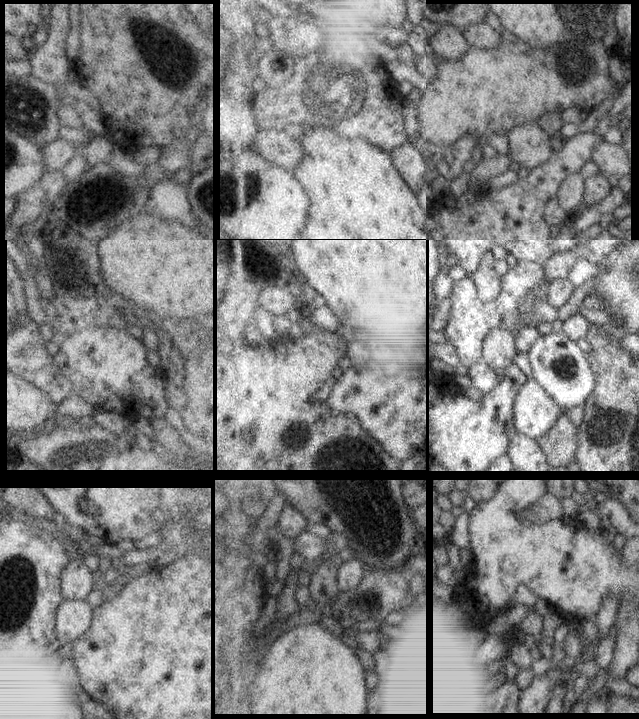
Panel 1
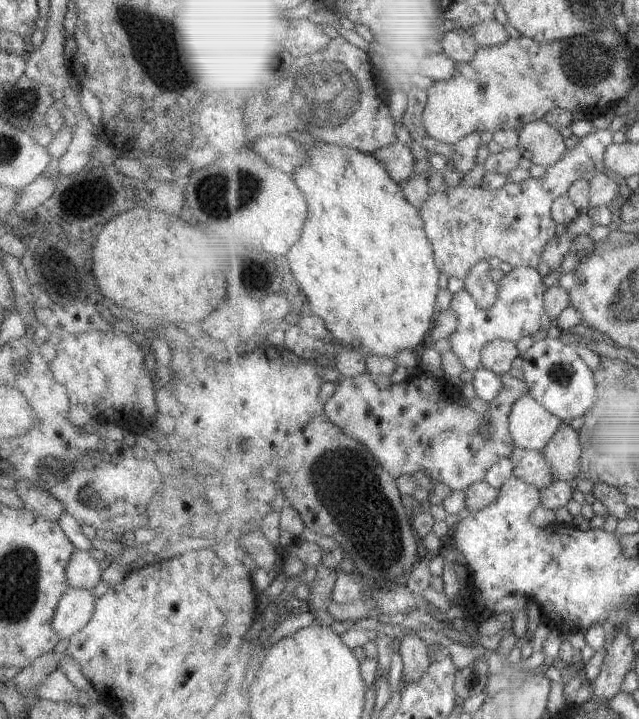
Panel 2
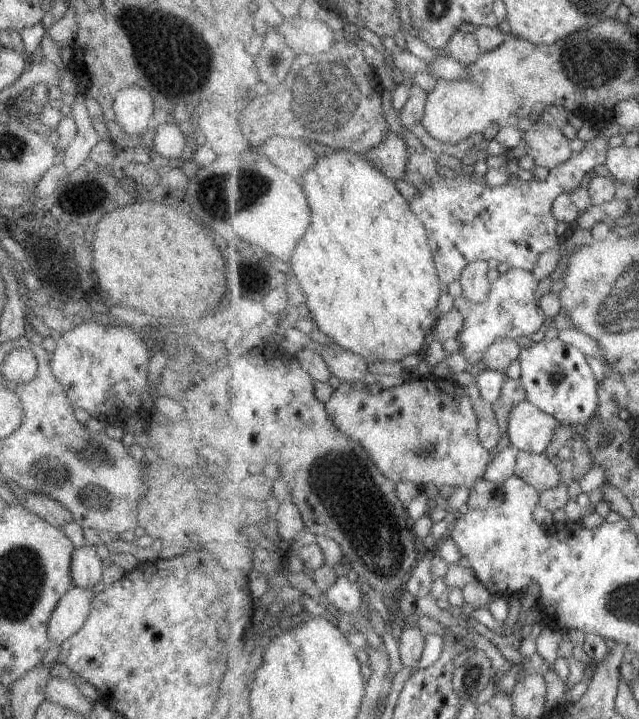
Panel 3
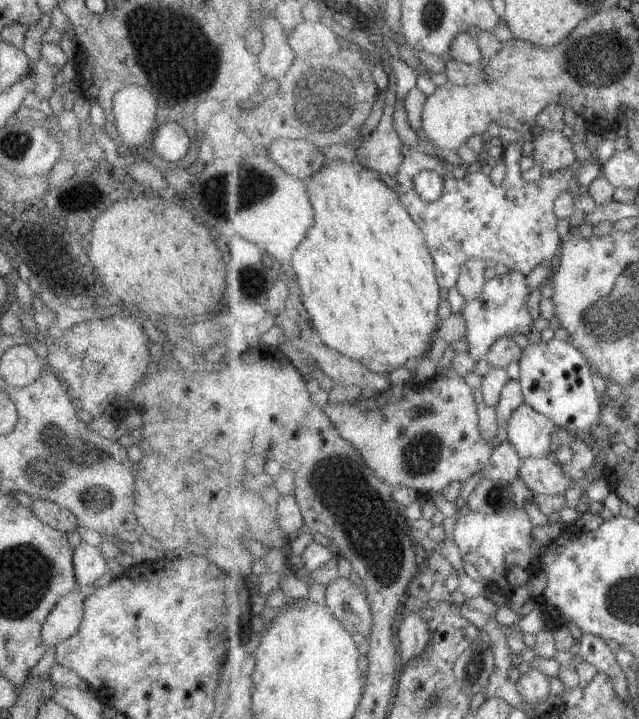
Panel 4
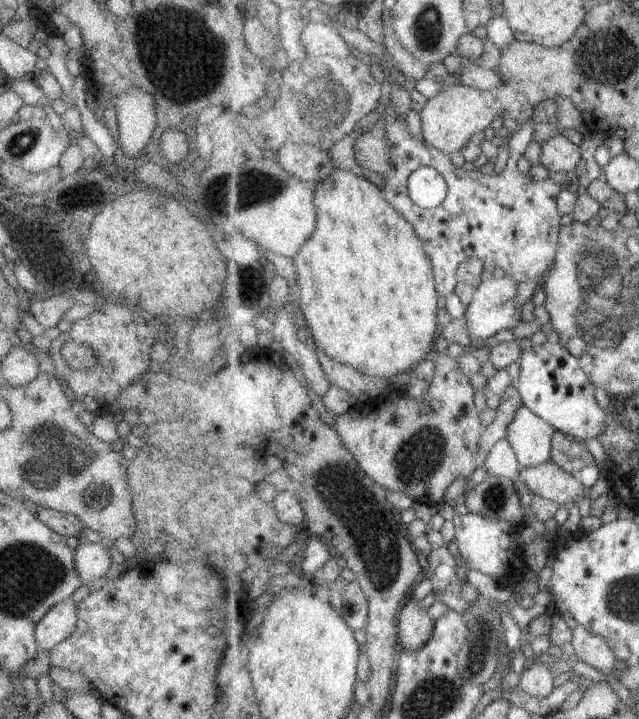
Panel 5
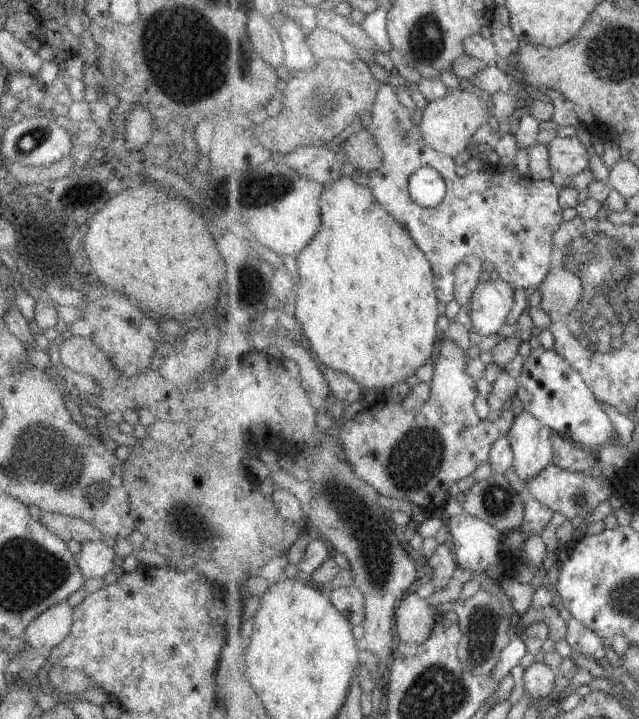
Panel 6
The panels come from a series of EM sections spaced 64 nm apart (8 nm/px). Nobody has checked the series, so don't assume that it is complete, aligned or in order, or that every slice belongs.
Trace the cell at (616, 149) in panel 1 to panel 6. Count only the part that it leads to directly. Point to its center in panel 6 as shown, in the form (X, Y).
(624, 177)

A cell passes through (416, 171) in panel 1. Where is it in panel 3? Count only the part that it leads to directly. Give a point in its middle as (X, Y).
(391, 158)

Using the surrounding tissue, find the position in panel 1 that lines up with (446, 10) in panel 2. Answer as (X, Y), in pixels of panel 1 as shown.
(438, 13)

